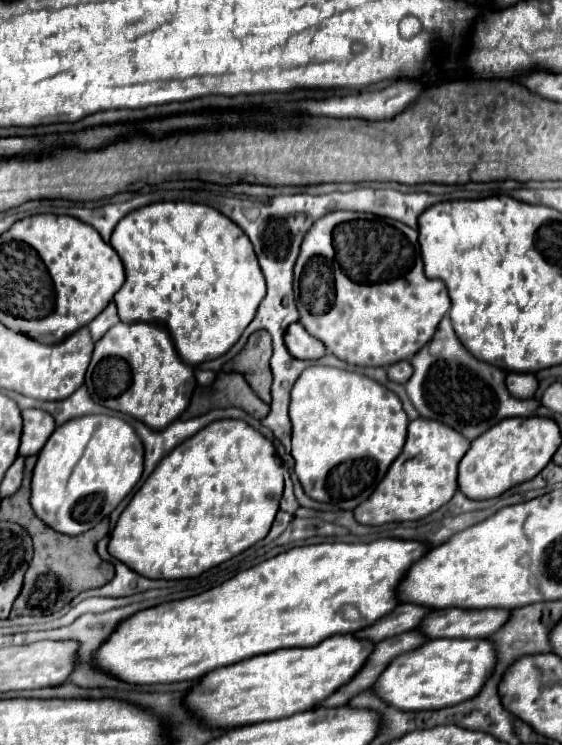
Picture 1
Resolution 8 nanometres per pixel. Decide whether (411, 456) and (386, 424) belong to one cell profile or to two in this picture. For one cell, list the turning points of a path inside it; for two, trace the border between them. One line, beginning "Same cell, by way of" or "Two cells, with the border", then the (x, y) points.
Two cells, with the border (356, 506), (359, 506), (359, 504), (362, 504), (373, 495), (375, 488), (385, 477), (389, 466), (401, 455), (406, 442), (406, 433), (410, 421)

